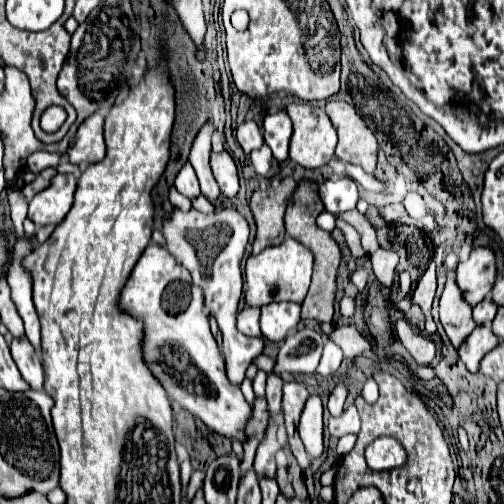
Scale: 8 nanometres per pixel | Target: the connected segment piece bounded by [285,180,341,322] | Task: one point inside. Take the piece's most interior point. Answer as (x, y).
(305, 205)

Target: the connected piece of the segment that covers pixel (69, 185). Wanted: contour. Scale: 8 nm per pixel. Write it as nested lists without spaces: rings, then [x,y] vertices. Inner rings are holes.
[[[57,174],[51,180],[51,186],[37,192],[29,202],[29,220],[37,226],[59,224],[73,204],[77,180],[71,174]]]

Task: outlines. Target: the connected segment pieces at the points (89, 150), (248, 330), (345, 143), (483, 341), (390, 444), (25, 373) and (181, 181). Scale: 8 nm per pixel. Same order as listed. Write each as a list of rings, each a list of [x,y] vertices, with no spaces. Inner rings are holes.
[[[89,116],[77,130],[71,148],[67,150],[67,158],[73,164],[93,164],[105,158],[105,142],[103,142],[103,116]]]
[[[243,308],[237,316],[237,330],[245,336],[255,336],[261,338],[261,330],[259,330],[259,308]]]
[[[329,100],[325,112],[339,136],[335,156],[339,160],[361,166],[367,174],[373,174],[377,164],[377,138],[367,128],[365,120],[351,104],[341,100]]]
[[[477,326],[467,336],[463,346],[459,348],[459,358],[463,360],[463,364],[467,366],[469,372],[477,374],[479,372],[479,362],[483,360],[483,356],[487,352],[491,352],[497,344],[499,344],[499,338],[493,334],[493,330],[489,326]]]
[[[383,436],[369,444],[365,458],[373,470],[391,470],[391,468],[399,468],[407,462],[407,452],[399,440]]]
[[[27,336],[13,338],[11,356],[13,356],[21,376],[29,382],[29,386],[33,390],[41,390],[43,388],[43,380],[45,380],[41,358],[37,356],[37,352],[35,352],[33,344],[27,340]]]
[[[185,162],[183,168],[179,170],[179,174],[177,174],[177,178],[175,178],[175,188],[177,188],[181,194],[185,194],[187,198],[193,198],[193,196],[199,194],[199,180],[197,180],[195,170],[191,168],[189,162]]]

